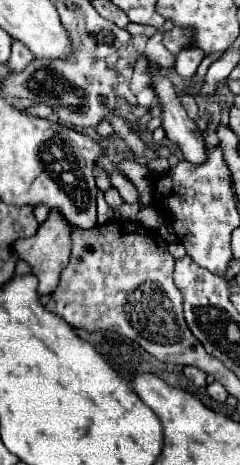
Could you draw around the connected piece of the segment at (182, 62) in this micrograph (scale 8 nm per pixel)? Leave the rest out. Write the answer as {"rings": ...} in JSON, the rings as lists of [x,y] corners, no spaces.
{"rings":[[[187,47],[175,55],[175,69],[183,79],[191,79],[195,75],[201,59],[203,59],[203,53],[199,49]]]}

